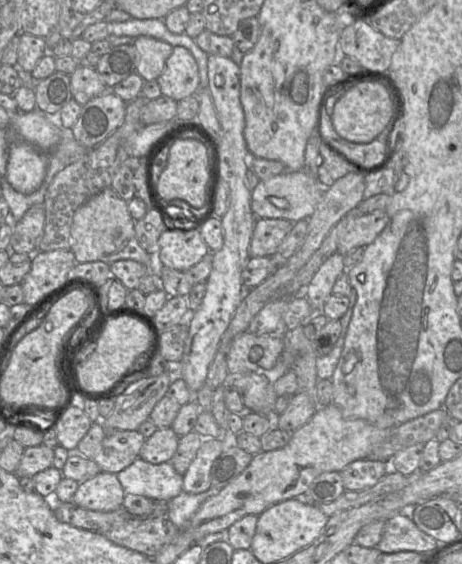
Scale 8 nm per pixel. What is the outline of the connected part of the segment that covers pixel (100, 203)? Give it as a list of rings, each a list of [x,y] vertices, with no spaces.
[[[111,187],[102,190],[80,206],[73,216],[70,249],[75,256],[76,263],[101,261],[110,265],[120,260],[133,260],[147,266],[150,271],[155,270],[157,267],[155,257],[151,257],[138,243],[134,225],[135,221],[128,212],[128,202],[120,198]]]

